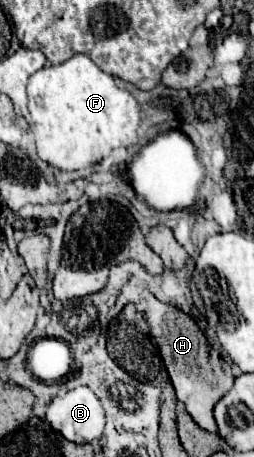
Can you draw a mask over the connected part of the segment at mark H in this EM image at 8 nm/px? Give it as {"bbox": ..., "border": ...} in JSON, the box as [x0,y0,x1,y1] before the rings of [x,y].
{"bbox":[146,293,228,433],"border":[[[146,293],[146,319],[150,325],[150,333],[158,343],[160,355],[164,359],[164,365],[168,369],[170,381],[176,389],[176,397],[178,401],[182,401],[190,413],[190,417],[206,431],[216,433],[216,421],[214,421],[214,405],[218,403],[218,399],[222,399],[222,395],[226,395],[228,389],[222,387],[214,387],[216,379],[214,379],[214,371],[210,367],[210,349],[208,349],[208,341],[202,333],[202,329],[196,325],[196,321],[186,315],[182,309],[174,307],[174,305],[166,305],[162,301],[158,301],[152,293]]]}

